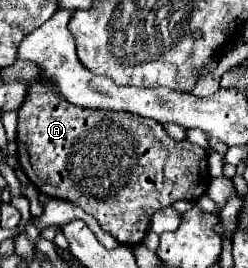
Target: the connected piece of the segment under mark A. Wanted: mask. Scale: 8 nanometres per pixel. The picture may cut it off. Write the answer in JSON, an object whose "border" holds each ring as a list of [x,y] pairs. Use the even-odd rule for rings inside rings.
{"border":[[[31,85],[31,97],[27,97],[27,101],[21,105],[19,113],[19,127],[17,127],[17,159],[21,169],[25,171],[25,175],[31,179],[31,183],[39,189],[39,193],[43,195],[53,195],[65,201],[71,201],[75,205],[79,205],[85,213],[93,215],[101,229],[105,229],[107,233],[111,233],[117,241],[131,241],[131,247],[139,245],[143,241],[143,237],[149,231],[149,223],[151,223],[151,215],[163,207],[169,207],[173,201],[177,199],[185,199],[185,201],[197,201],[201,195],[205,195],[207,185],[209,185],[209,153],[189,141],[175,141],[167,135],[167,131],[163,129],[163,125],[159,125],[157,121],[147,121],[145,117],[135,117],[133,113],[95,113],[95,111],[87,111],[87,109],[75,109],[75,105],[67,105],[67,101],[63,101],[59,97],[59,93],[55,93],[55,89],[51,89],[49,85]]]}

